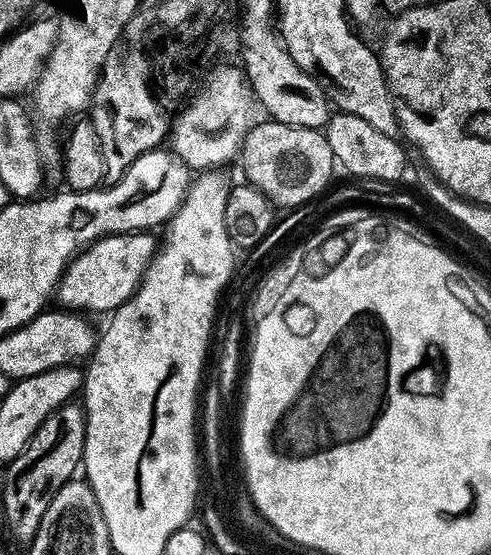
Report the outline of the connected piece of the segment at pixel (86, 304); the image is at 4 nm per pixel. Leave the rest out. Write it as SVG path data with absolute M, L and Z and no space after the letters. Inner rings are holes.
M136 233L134 235L110 235L107 239L97 241L93 246L83 251L68 265L57 288L57 303L62 310L68 313L88 313L106 316L122 309L128 301L139 291L149 265L157 254L157 239L151 233Z

